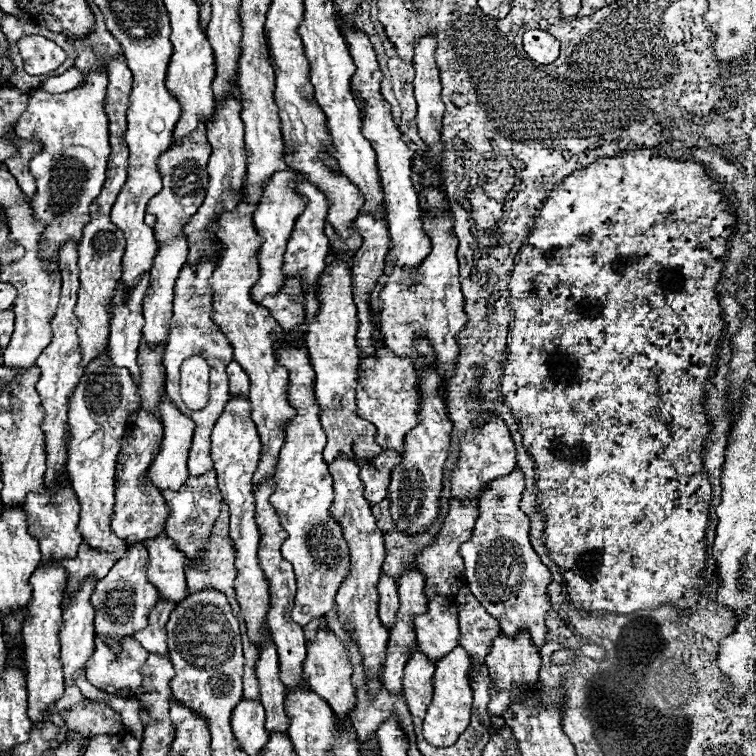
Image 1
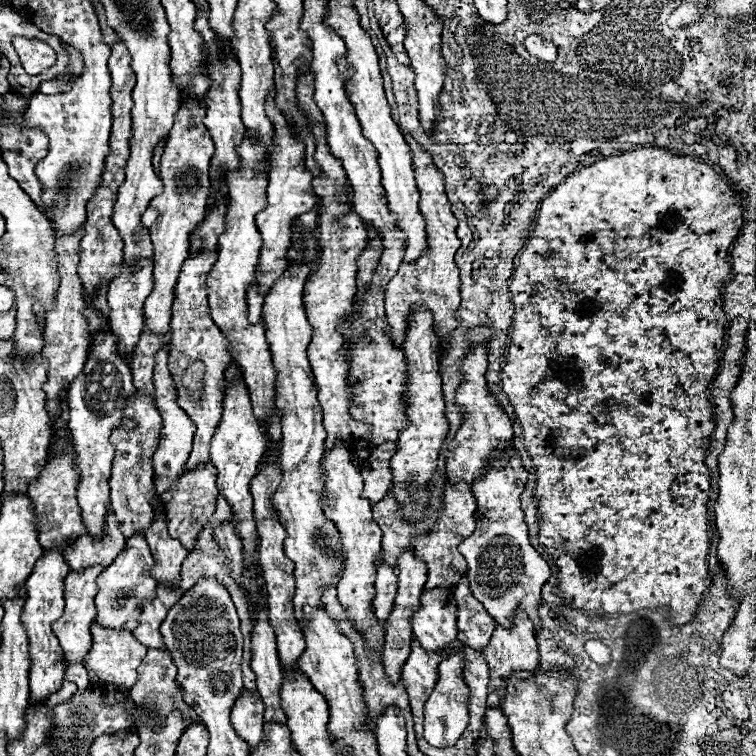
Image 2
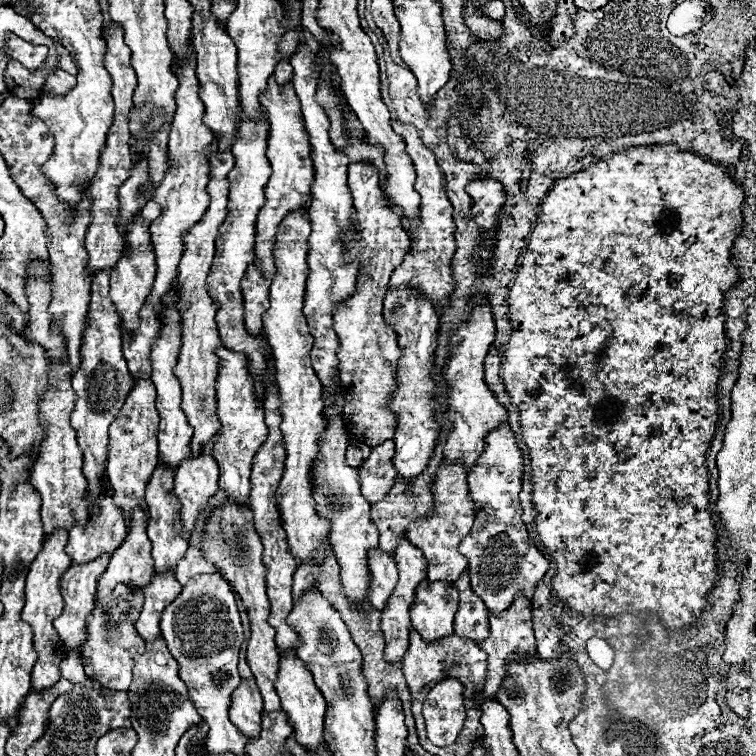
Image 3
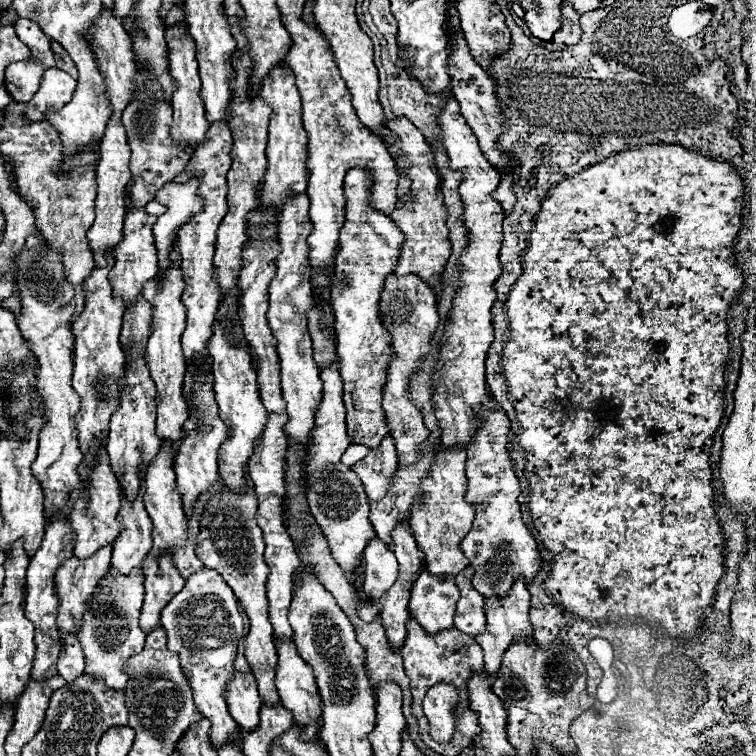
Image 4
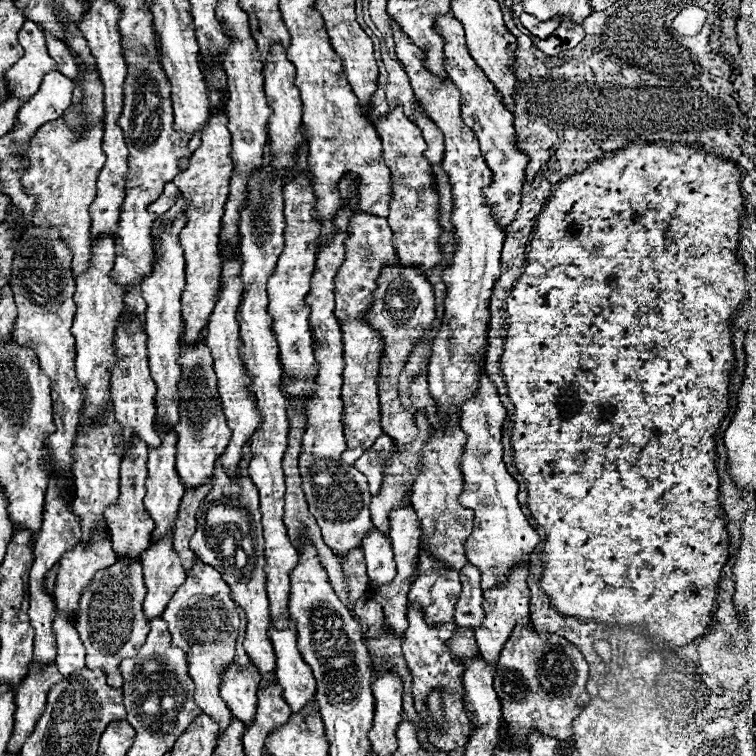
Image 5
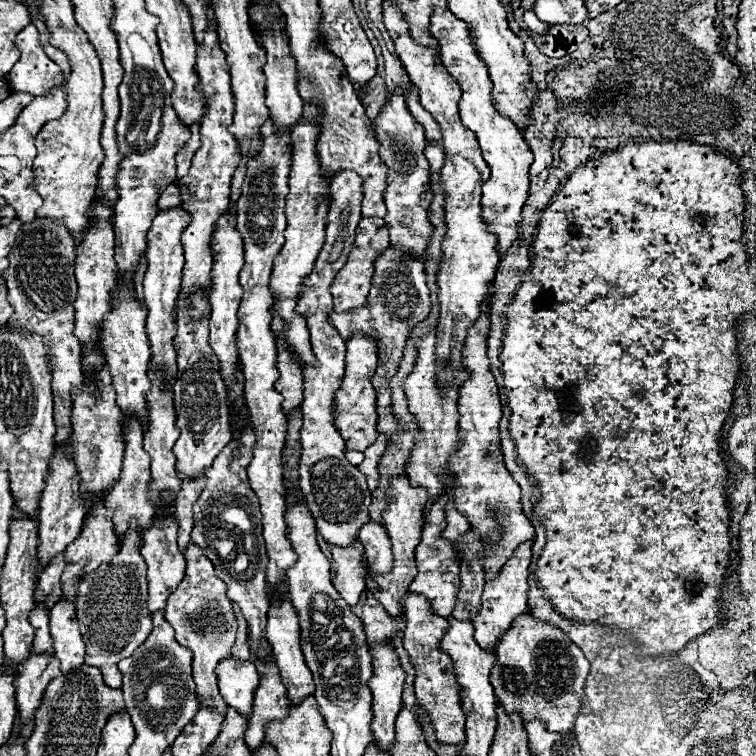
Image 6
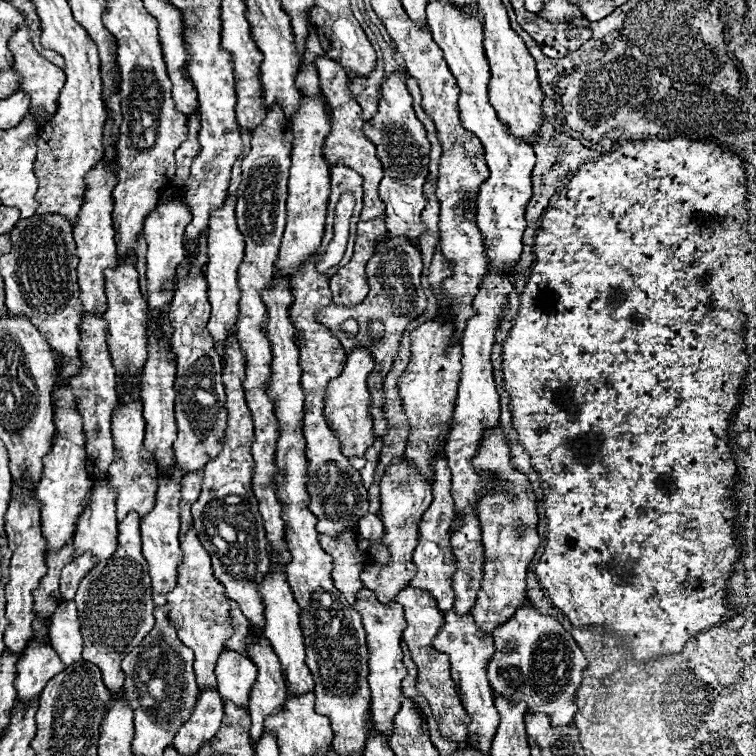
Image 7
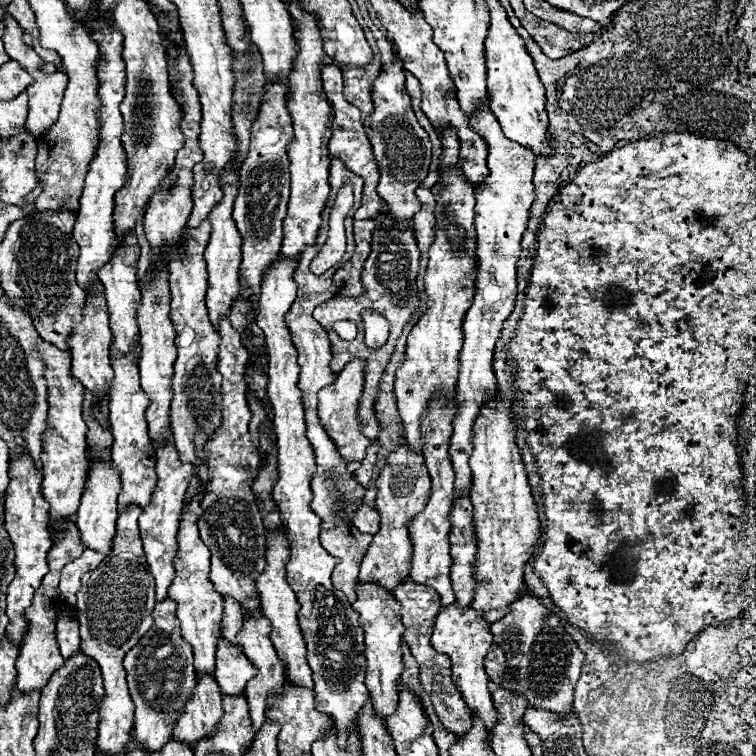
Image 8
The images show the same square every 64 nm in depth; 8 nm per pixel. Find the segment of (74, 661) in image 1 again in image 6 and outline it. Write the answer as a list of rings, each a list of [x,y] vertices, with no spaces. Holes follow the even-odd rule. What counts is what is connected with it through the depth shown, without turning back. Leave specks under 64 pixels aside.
[[[98,504],[94,512],[90,512],[84,520],[80,536],[64,550],[66,564],[86,560],[78,580],[84,580],[84,574],[96,570],[96,566],[110,562],[118,554],[118,542],[114,536],[114,528],[110,522],[110,512],[104,504]]]

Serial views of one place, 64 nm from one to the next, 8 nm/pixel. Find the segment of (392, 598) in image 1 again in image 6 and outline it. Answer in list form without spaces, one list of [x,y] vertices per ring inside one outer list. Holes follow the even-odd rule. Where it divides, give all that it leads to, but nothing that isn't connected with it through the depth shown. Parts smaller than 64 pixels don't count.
[[[370,520],[360,530],[360,542],[364,544],[366,550],[368,570],[372,574],[390,574],[394,566],[394,556],[392,556],[392,544],[386,534],[386,528]]]

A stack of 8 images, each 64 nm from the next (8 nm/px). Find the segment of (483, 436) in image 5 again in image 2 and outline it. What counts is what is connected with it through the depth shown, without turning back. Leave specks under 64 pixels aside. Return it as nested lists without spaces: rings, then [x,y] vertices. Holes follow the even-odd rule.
[[[512,450],[510,460],[504,466],[490,466],[488,474],[472,484],[472,492],[478,502],[476,530],[458,546],[458,552],[466,558],[466,576],[470,580],[472,594],[484,604],[488,614],[492,614],[492,618],[500,626],[512,628],[516,614],[526,612],[528,618],[534,622],[534,630],[540,630],[540,592],[552,572],[542,556],[528,542],[528,526],[524,522],[524,512],[520,510],[520,494],[524,490],[526,476],[528,472],[520,462],[518,452]]]

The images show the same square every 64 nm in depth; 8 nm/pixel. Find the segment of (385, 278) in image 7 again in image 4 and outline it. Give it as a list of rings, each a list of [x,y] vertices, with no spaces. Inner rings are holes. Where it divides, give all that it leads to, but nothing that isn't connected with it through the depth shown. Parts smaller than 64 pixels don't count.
[[[390,274],[384,282],[384,290],[380,296],[380,318],[382,324],[392,334],[392,348],[398,354],[388,366],[388,384],[384,388],[384,412],[390,428],[390,436],[396,442],[398,464],[400,466],[414,466],[422,458],[422,444],[428,440],[430,430],[424,426],[424,418],[418,406],[414,406],[410,398],[410,376],[418,372],[420,360],[432,350],[432,334],[438,326],[436,314],[436,296],[432,290],[416,276],[396,278]]]

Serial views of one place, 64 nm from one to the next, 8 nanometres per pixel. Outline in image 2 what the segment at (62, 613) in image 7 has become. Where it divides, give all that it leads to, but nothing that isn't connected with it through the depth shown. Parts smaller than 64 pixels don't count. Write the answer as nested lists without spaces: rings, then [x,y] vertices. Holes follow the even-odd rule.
[[[74,664],[74,666],[66,666],[66,680],[78,684],[80,690],[88,690],[90,688],[90,680],[88,680],[88,674],[84,670],[82,664]]]

